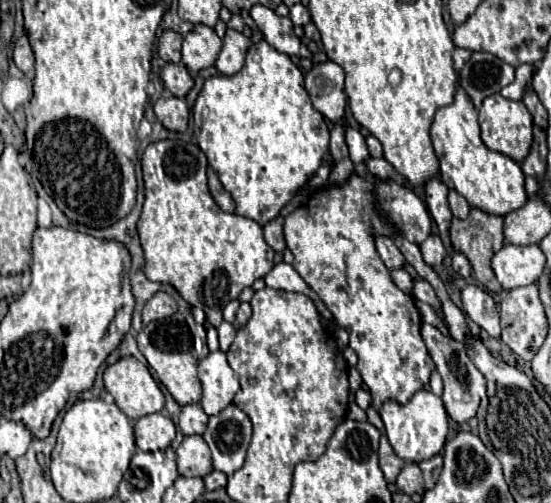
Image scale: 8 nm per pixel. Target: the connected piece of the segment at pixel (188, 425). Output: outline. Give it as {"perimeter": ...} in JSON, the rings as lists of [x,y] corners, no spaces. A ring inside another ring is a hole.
{"perimeter":[[[199,403],[185,405],[179,417],[179,427],[185,435],[201,435],[207,427],[207,415],[203,413],[203,407]]]}

